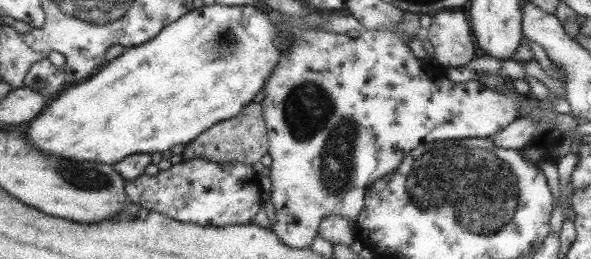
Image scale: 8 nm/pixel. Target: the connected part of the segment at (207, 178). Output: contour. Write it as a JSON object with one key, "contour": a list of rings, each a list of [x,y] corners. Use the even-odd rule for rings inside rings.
{"contour":[[[206,158],[174,164],[168,170],[158,170],[156,176],[142,174],[134,180],[126,180],[130,204],[182,224],[196,224],[198,228],[228,228],[250,222],[260,210],[260,204],[264,204],[260,190],[252,166],[240,162],[212,162]]]}

